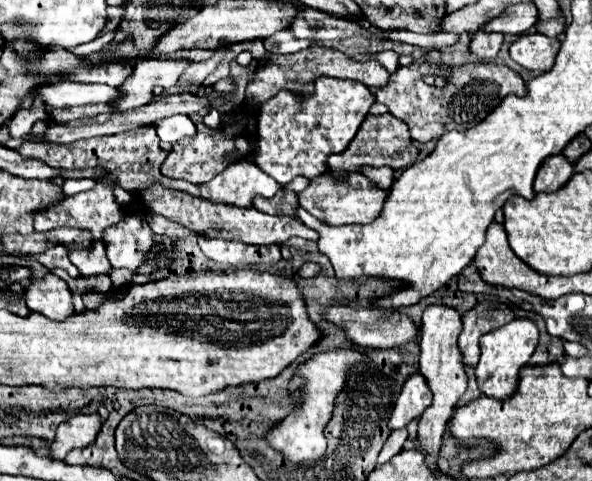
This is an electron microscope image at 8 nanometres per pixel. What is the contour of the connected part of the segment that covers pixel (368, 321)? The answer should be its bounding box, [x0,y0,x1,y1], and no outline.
[323,306,419,350]

